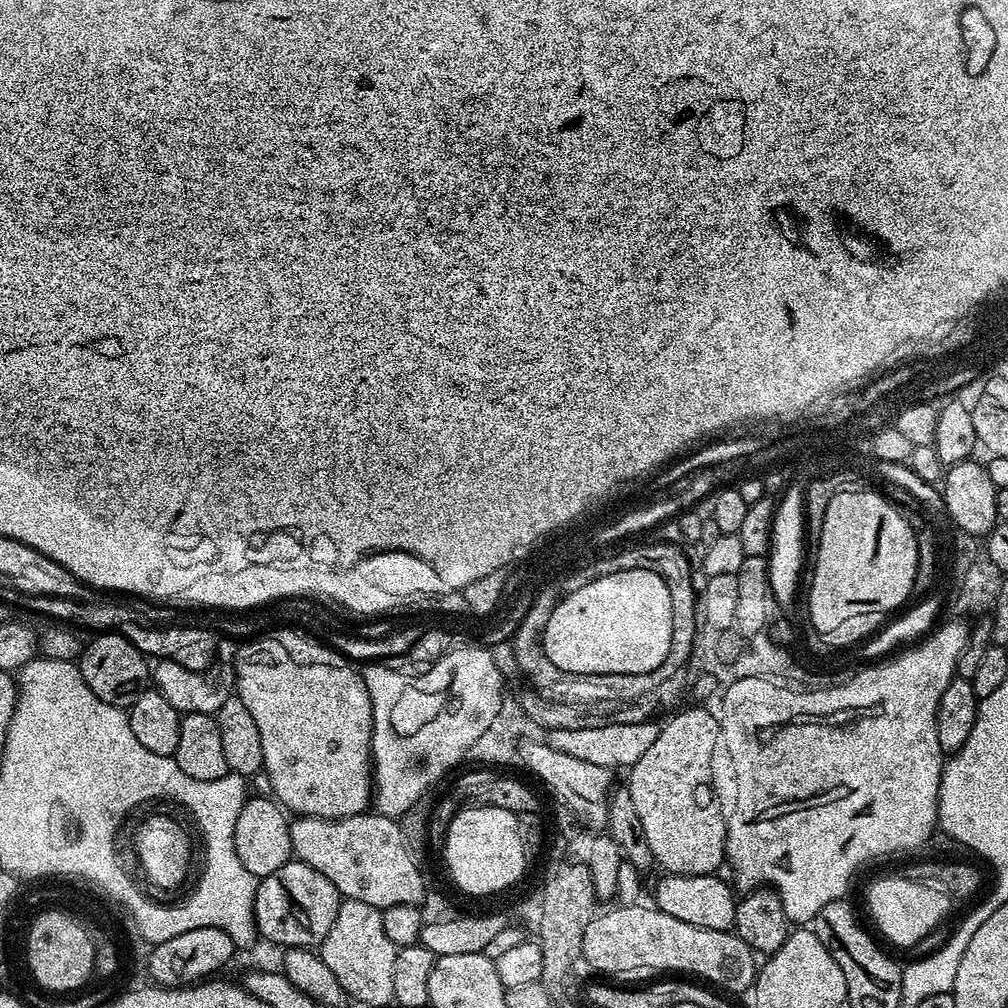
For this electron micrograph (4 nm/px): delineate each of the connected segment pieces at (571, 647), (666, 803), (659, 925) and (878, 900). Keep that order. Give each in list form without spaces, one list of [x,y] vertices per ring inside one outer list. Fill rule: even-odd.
[[[646,569],[626,570],[624,573],[610,574],[609,577],[600,577],[592,580],[586,586],[574,588],[568,595],[561,595],[557,605],[554,606],[554,612],[550,615],[550,622],[546,623],[546,628],[542,635],[544,653],[550,658],[554,666],[558,666],[564,672],[578,672],[585,676],[601,676],[602,674],[642,674],[646,671],[652,671],[663,662],[670,650],[671,644],[671,608],[669,591],[666,590],[666,584],[656,573]]]
[[[692,706],[696,708],[684,708],[677,716],[669,715],[668,721],[663,721],[658,738],[654,738],[654,742],[650,745],[650,750],[646,750],[646,754],[642,754],[642,758],[638,758],[638,762],[632,765],[627,773],[628,780],[626,786],[630,790],[630,798],[634,798],[634,810],[638,810],[638,818],[642,821],[642,831],[646,834],[646,842],[650,842],[650,850],[652,851],[652,859],[657,865],[664,867],[665,873],[673,876],[711,876],[717,871],[719,864],[725,863],[724,844],[728,841],[728,826],[726,823],[725,813],[720,813],[720,804],[716,801],[716,792],[712,789],[712,755],[715,754],[716,748],[718,752],[718,741],[720,740],[720,721],[715,711],[707,712],[707,707]]]
[[[632,905],[612,906],[609,912],[602,913],[601,911],[596,914],[586,926],[585,934],[582,935],[580,955],[583,963],[588,963],[594,971],[605,972],[608,975],[605,977],[615,978],[620,982],[648,982],[653,978],[663,977],[663,972],[676,972],[672,974],[689,972],[689,977],[701,976],[700,980],[709,985],[721,984],[722,987],[729,988],[732,992],[745,991],[744,993],[747,993],[753,987],[758,971],[758,960],[752,948],[746,946],[746,942],[742,942],[742,938],[737,936],[735,931],[723,932],[690,926],[690,922],[670,918],[670,914],[660,911],[655,906],[646,909]]]
[[[907,875],[884,876],[868,888],[868,912],[876,923],[875,931],[900,948],[915,949],[929,934],[937,931],[940,923],[954,907],[953,901],[942,890],[909,880]]]

